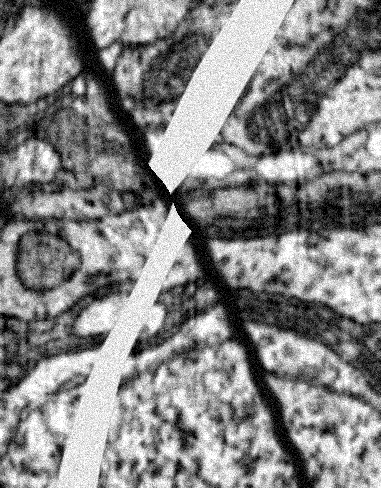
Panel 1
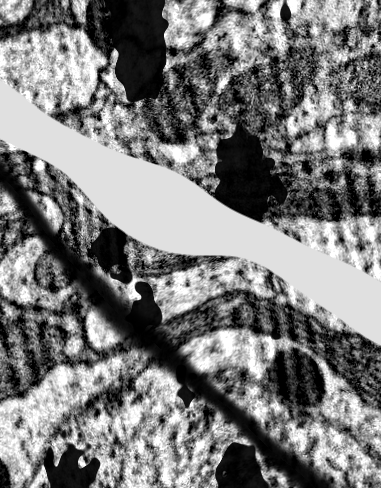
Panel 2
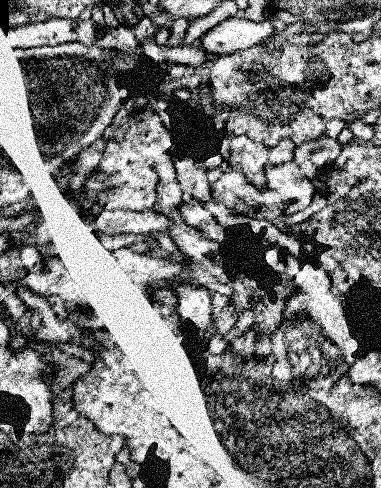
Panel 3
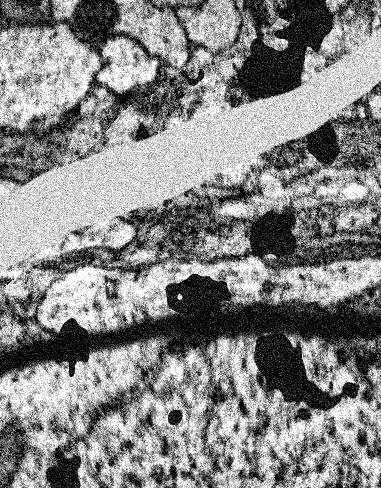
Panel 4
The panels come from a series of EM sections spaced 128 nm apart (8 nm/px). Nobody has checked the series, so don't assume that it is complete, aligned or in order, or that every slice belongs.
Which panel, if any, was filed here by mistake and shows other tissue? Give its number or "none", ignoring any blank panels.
3

